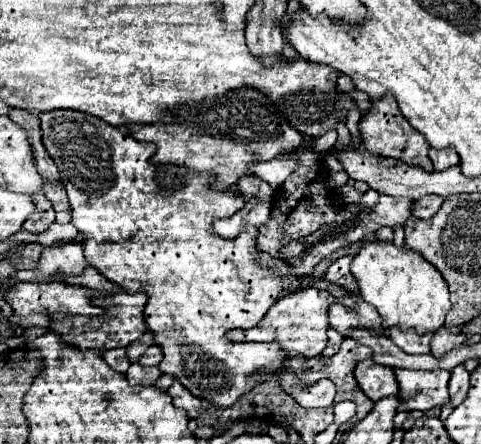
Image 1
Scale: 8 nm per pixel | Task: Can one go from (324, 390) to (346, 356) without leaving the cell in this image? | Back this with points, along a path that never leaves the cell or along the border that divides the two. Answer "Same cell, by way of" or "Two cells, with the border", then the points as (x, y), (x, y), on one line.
Two cells, with the border (299, 380), (299, 383), (302, 383), (305, 387), (310, 387), (321, 379), (330, 379), (335, 384), (337, 390), (335, 403)

